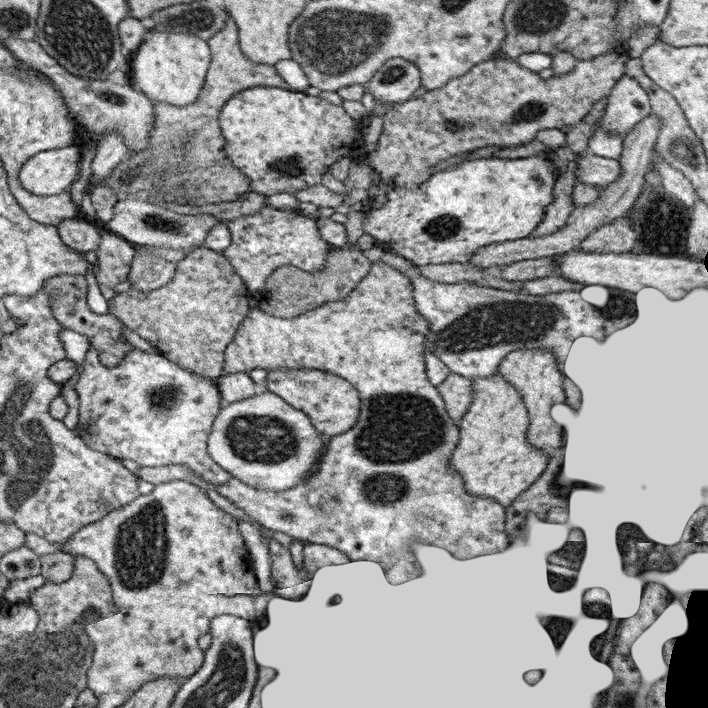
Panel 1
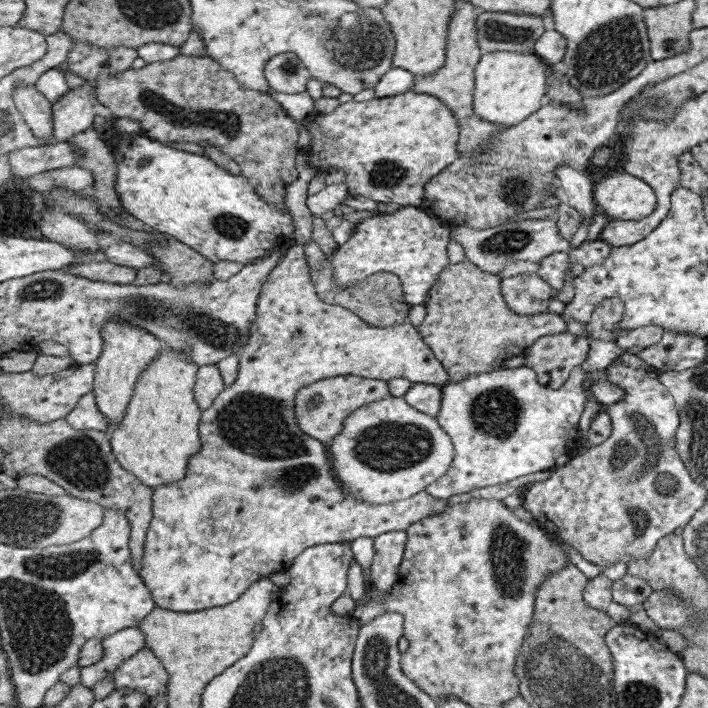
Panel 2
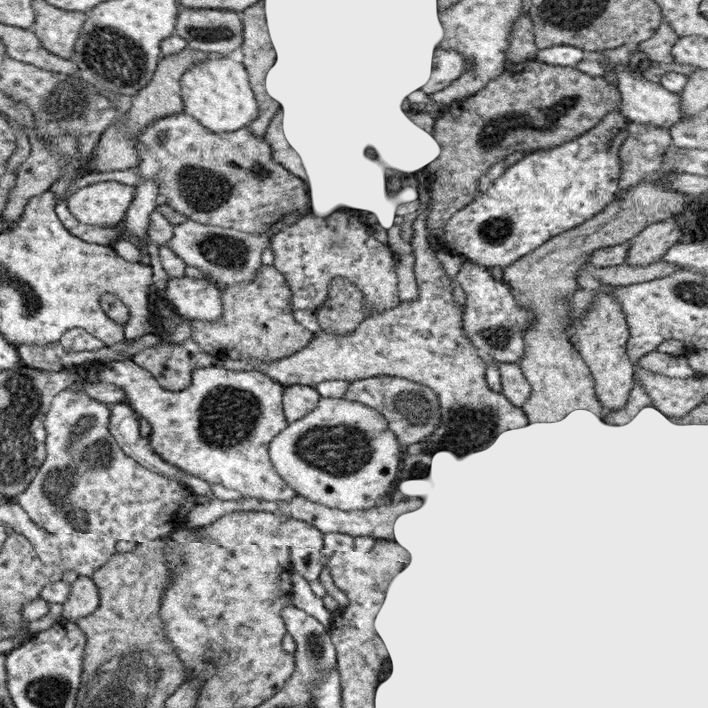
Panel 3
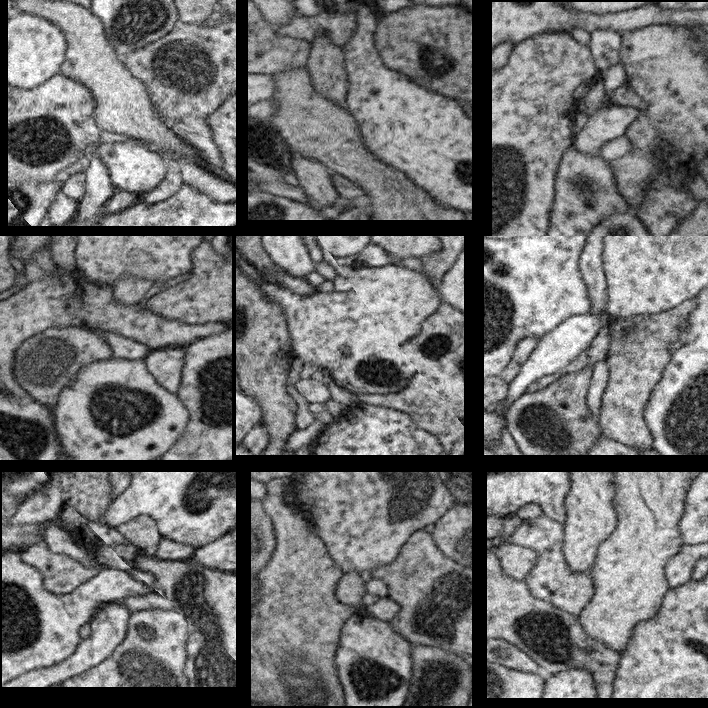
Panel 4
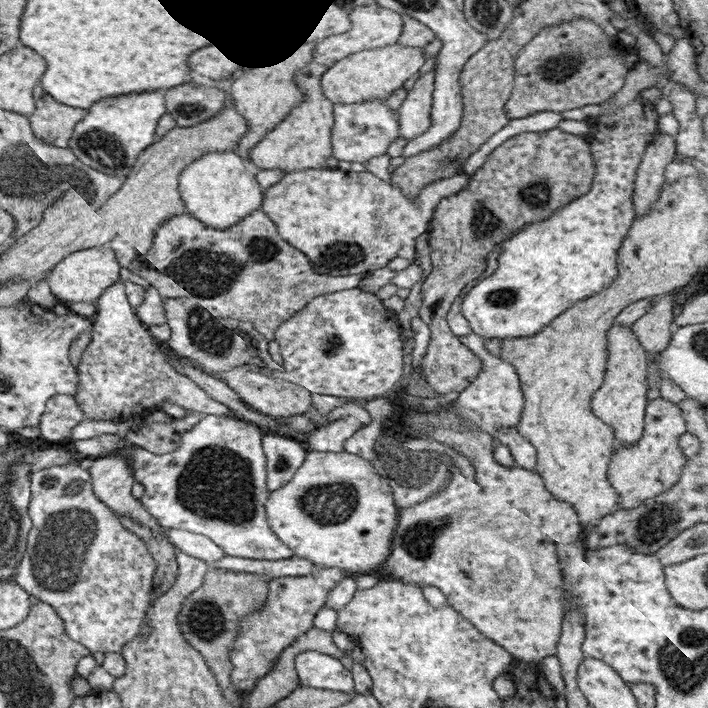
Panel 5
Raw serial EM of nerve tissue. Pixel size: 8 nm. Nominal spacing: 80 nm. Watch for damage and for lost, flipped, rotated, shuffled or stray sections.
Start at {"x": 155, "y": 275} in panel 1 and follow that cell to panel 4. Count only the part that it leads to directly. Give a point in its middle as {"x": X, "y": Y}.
{"x": 44, "y": 506}

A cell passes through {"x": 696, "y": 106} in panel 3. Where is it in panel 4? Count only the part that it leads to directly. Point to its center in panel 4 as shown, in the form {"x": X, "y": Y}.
{"x": 277, "y": 10}

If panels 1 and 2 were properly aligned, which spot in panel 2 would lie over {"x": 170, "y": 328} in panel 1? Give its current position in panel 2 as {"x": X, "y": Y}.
{"x": 495, "y": 341}

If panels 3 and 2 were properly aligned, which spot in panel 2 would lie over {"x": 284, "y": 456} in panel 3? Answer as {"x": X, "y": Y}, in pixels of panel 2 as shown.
{"x": 440, "y": 455}

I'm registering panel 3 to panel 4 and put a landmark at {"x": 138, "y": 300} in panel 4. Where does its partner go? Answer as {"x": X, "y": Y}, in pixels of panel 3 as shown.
{"x": 332, "y": 340}

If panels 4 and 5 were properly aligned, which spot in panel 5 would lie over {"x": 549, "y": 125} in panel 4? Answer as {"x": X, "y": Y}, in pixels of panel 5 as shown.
{"x": 389, "y": 678}

